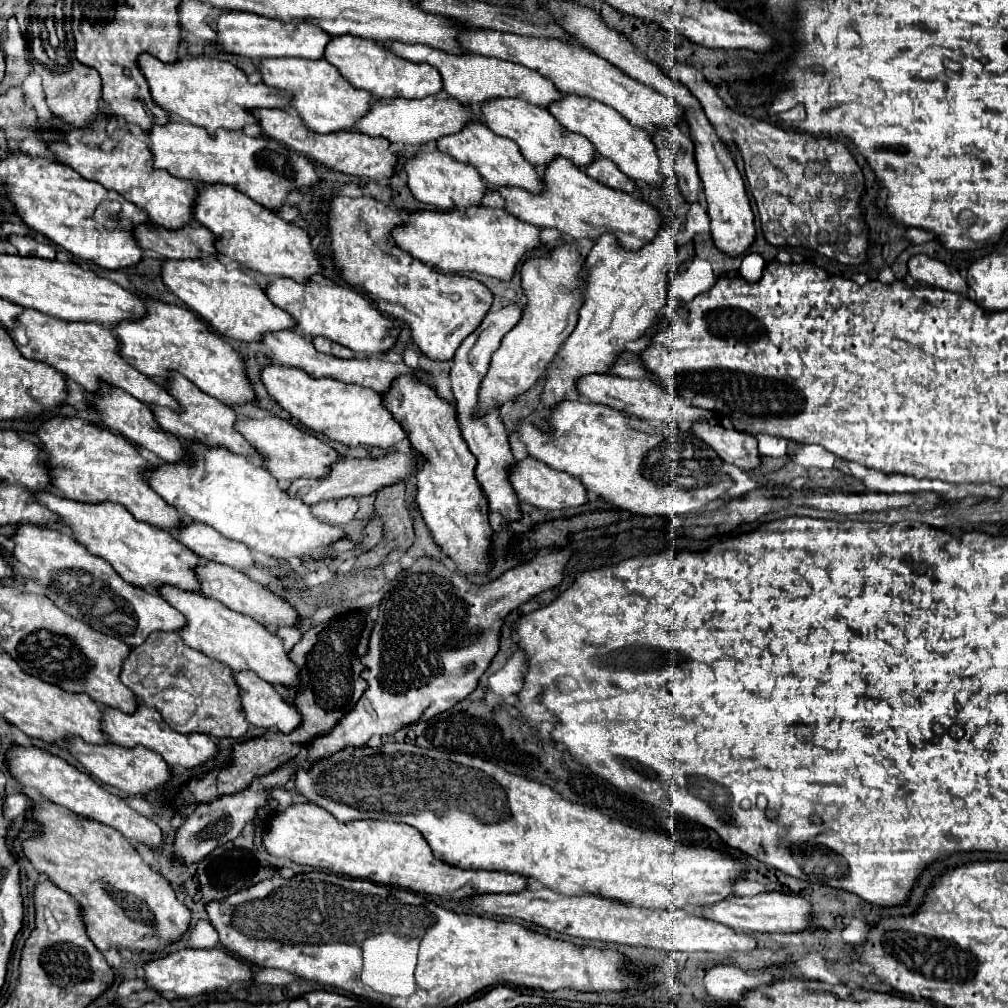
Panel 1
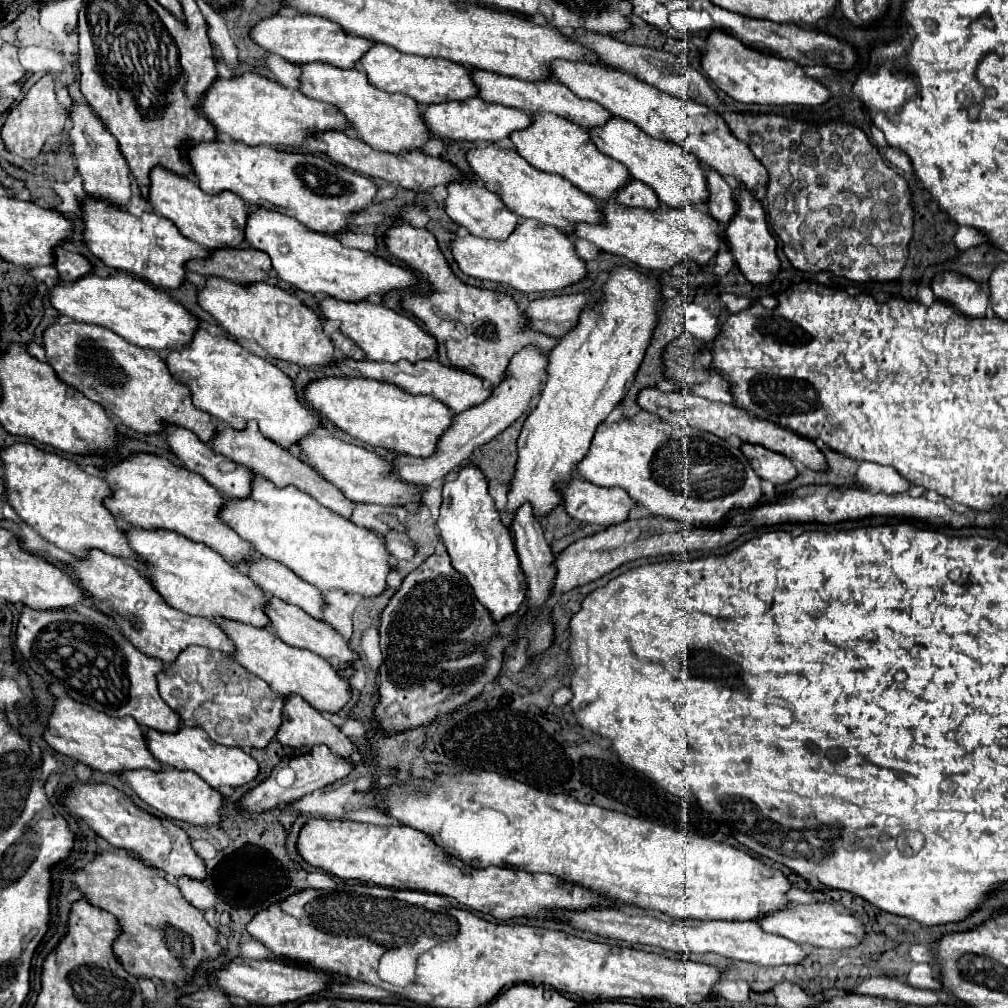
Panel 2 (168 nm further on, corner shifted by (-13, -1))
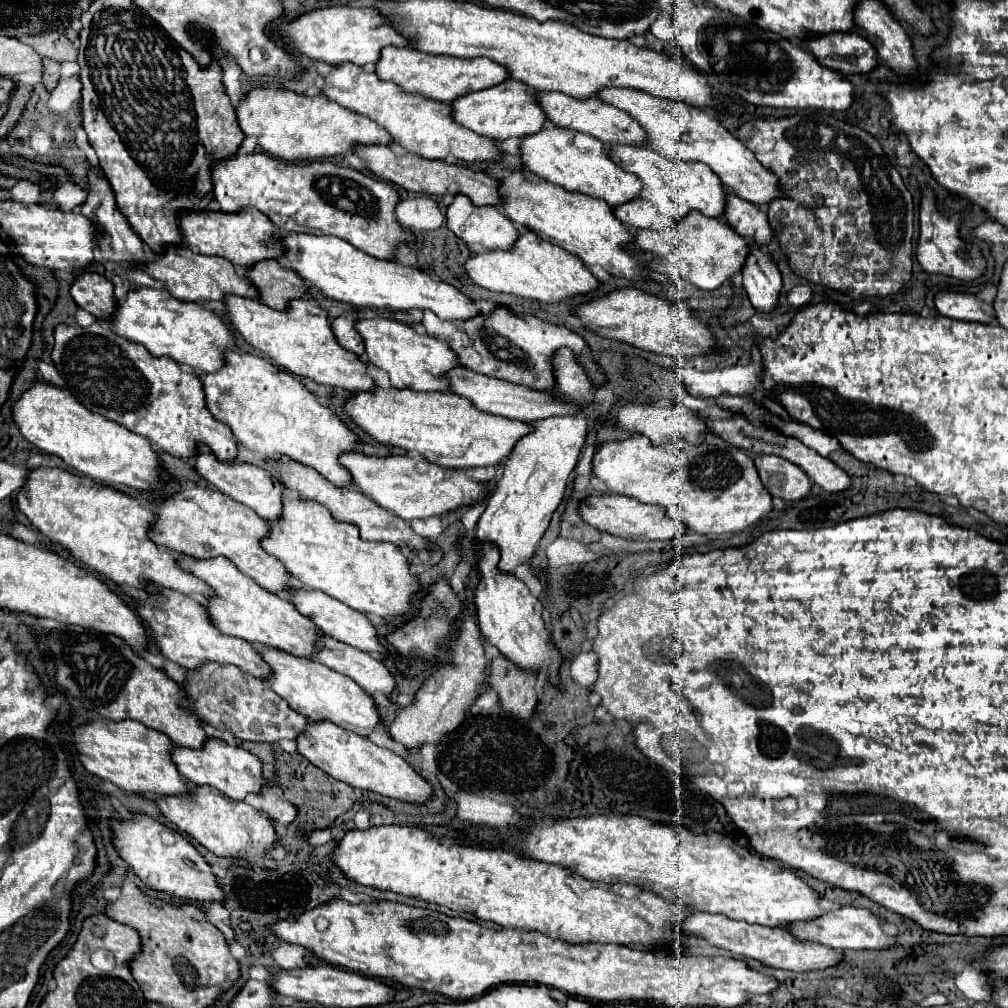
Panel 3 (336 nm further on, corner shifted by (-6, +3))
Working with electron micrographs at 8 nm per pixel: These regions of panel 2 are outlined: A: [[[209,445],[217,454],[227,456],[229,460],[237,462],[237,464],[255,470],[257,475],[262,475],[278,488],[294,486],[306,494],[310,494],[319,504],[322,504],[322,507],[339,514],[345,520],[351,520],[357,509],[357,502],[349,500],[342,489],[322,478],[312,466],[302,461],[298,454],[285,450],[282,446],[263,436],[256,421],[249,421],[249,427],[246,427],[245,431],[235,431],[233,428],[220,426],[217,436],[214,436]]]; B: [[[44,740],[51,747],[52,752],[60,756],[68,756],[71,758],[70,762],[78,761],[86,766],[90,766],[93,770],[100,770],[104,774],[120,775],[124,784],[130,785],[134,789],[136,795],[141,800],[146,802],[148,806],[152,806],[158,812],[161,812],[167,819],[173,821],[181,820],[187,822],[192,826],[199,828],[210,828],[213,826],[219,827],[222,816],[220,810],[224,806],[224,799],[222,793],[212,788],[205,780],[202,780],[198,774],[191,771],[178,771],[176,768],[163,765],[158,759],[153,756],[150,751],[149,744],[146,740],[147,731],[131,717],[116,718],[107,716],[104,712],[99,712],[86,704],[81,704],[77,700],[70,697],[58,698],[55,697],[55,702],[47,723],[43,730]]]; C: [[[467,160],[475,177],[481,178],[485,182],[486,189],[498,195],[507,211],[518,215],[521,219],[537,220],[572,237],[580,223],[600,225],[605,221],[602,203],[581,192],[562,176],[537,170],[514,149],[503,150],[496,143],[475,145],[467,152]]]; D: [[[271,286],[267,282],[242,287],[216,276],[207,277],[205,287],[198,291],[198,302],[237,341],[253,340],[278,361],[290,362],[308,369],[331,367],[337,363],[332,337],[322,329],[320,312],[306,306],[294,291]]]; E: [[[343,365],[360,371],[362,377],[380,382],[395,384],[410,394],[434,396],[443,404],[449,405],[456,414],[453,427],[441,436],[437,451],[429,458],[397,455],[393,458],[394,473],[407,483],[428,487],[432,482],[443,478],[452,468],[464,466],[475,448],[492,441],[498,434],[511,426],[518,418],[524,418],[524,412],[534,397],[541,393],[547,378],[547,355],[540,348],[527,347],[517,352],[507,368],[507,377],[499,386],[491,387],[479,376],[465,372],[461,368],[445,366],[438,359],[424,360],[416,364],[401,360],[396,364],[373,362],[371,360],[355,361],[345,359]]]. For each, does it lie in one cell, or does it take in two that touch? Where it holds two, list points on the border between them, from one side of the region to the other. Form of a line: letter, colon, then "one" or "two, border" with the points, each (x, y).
A: one
B: two, border (163, 765), (158, 773), (141, 768), (127, 770), (120, 776)
C: one
D: one
E: two, border (493, 387), (492, 394), (484, 402), (468, 407), (456, 414)

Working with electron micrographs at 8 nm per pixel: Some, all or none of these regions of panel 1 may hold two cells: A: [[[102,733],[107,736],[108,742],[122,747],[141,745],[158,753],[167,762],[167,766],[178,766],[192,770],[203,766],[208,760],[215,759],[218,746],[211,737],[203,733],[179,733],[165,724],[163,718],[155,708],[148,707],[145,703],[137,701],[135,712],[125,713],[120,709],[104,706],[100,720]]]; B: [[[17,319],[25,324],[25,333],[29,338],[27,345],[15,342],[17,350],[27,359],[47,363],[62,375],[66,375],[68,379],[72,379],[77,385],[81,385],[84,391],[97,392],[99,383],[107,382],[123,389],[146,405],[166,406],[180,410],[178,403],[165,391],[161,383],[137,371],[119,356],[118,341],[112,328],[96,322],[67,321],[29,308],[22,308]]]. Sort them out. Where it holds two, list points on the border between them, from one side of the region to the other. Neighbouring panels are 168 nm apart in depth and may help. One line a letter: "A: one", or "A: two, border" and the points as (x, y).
A: one
B: one

